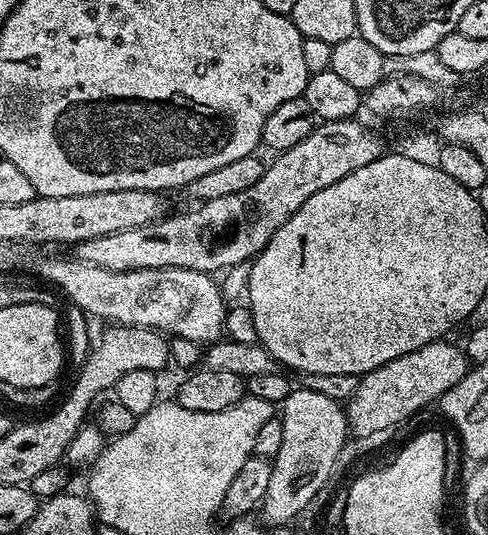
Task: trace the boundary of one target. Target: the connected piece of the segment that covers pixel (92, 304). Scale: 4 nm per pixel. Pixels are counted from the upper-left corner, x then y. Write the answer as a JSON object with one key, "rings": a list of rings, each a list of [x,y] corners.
{"rings":[[[65,257],[43,281],[59,286],[71,299],[69,301],[88,316],[107,319],[109,323],[155,329],[171,337],[191,339],[200,345],[213,344],[224,334],[227,302],[220,284],[205,272],[190,268],[141,268],[111,272]]]}

